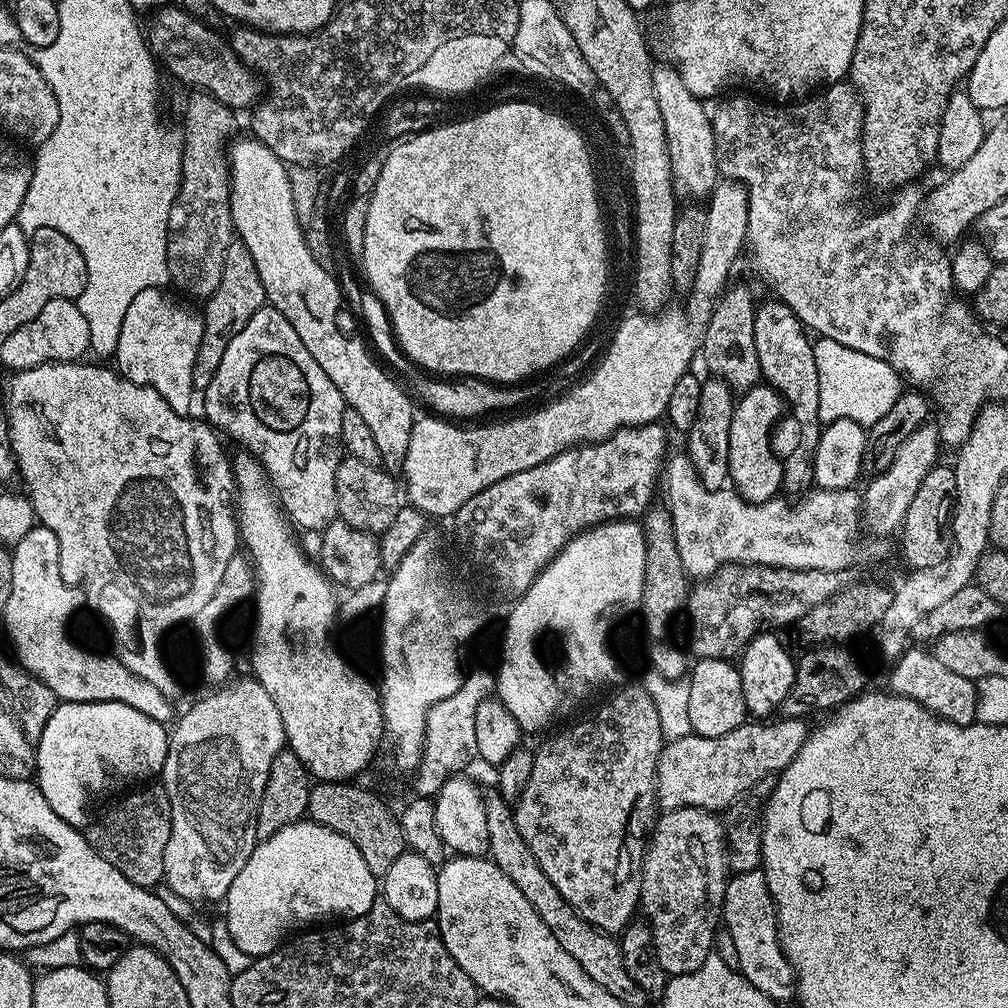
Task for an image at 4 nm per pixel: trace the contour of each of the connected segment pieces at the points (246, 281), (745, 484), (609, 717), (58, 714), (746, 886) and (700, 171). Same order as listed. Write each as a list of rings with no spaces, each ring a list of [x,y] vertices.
[[[238,238],[233,239],[232,245],[226,250],[226,262],[222,266],[222,282],[218,282],[218,290],[207,297],[205,308],[202,308],[204,329],[202,342],[198,346],[198,358],[194,358],[194,374],[192,387],[202,390],[210,386],[210,378],[214,370],[218,370],[218,362],[222,362],[222,354],[226,354],[226,346],[250,318],[260,308],[265,307],[266,297],[262,278],[258,278],[258,266],[254,266],[254,258],[250,258],[250,250]]]
[[[761,382],[748,389],[736,401],[734,418],[730,422],[730,466],[728,478],[731,487],[744,500],[752,504],[761,504],[777,499],[783,480],[781,459],[772,449],[772,433],[785,415],[786,405],[780,396],[767,384]]]
[[[639,683],[632,684],[629,688],[624,688],[621,692],[616,692],[609,698],[608,704],[604,704],[597,710],[596,716],[589,720],[584,720],[581,724],[576,724],[573,728],[568,728],[565,732],[560,732],[557,736],[552,736],[541,748],[535,749],[534,770],[530,774],[530,782],[526,784],[519,800],[515,801],[514,811],[516,814],[516,825],[518,834],[526,838],[526,846],[530,846],[530,854],[538,858],[538,866],[554,882],[554,887],[558,889],[558,894],[570,902],[570,906],[582,919],[593,924],[595,928],[609,934],[623,933],[629,924],[633,923],[640,906],[640,887],[642,886],[642,853],[646,848],[646,828],[640,824],[651,825],[654,816],[648,813],[648,803],[656,800],[656,771],[660,755],[664,749],[666,738],[662,734],[662,725],[658,723],[658,710],[654,707],[654,698]]]
[[[102,700],[99,704],[60,702],[57,703],[54,714],[50,714],[50,722],[46,722],[42,738],[34,744],[34,783],[42,798],[50,802],[50,810],[54,810],[54,814],[58,814],[62,822],[70,822],[70,826],[83,829],[90,820],[88,811],[99,796],[116,792],[119,788],[127,789],[131,780],[148,782],[151,781],[148,780],[151,776],[159,777],[163,773],[169,739],[170,732],[165,725],[154,722],[154,718],[146,718],[146,714],[142,714],[142,710],[134,710],[134,706],[126,706],[113,700]]]
[[[763,871],[737,872],[729,879],[724,891],[722,924],[738,949],[739,972],[772,1001],[791,1001],[796,994],[796,975],[780,945],[776,903]]]
[[[653,67],[652,77],[654,98],[658,98],[658,110],[662,110],[662,126],[666,126],[672,185],[681,201],[700,202],[712,195],[712,189],[718,183],[712,117],[709,109],[704,109],[705,101],[686,90],[679,68],[667,67]]]

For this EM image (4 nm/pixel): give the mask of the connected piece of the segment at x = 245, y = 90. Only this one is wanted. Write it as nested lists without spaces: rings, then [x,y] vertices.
[[[165,6],[151,17],[152,29],[147,29],[146,39],[159,63],[168,67],[176,80],[189,84],[192,90],[210,93],[218,102],[233,110],[251,109],[261,99],[262,86],[257,73],[247,68],[234,54],[231,43],[219,35],[217,29],[203,24],[185,8]]]

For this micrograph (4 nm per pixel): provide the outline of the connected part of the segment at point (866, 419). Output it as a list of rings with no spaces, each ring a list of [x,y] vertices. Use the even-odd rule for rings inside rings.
[[[817,339],[812,345],[818,366],[818,418],[821,425],[836,419],[849,419],[865,426],[876,424],[894,406],[902,391],[901,373],[870,354],[850,350],[842,342]]]

